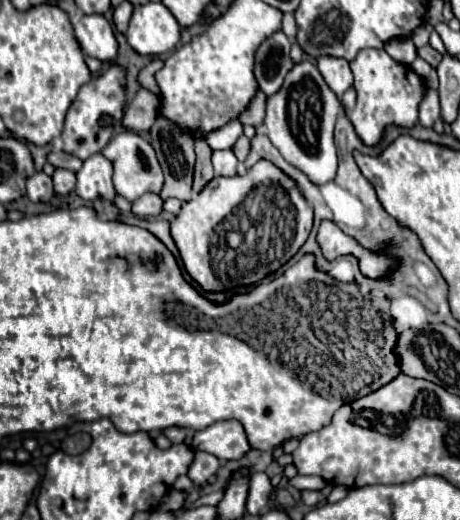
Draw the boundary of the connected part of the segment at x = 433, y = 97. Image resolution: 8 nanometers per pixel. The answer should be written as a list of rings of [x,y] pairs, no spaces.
[[[426,88],[424,100],[420,102],[420,122],[424,126],[432,126],[434,120],[440,118],[440,98],[434,88]]]

